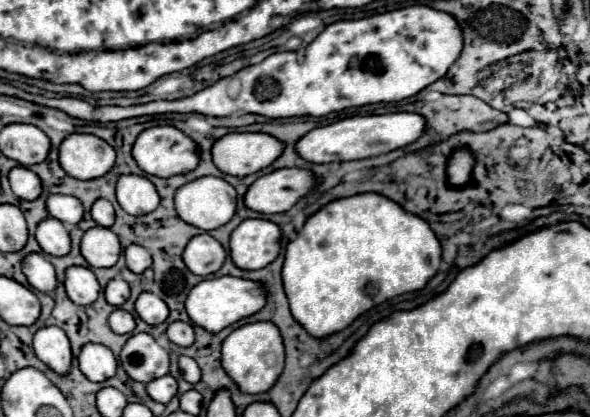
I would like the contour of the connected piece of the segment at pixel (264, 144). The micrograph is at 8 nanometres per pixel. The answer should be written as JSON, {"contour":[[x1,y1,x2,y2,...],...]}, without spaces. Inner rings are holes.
{"contour":[[232,132,218,138,212,146,212,162,224,174,248,176,270,166,284,144,270,134,240,134]]}

